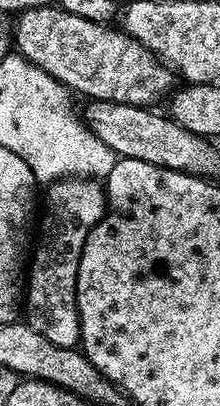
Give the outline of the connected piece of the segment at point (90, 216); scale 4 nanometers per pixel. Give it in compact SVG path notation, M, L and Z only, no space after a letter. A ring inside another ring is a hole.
M92 178L57 179L48 187L51 188L48 189L47 196L44 199L42 196L41 199L37 242L25 275L25 322L46 340L53 341L54 345L78 348L81 340L77 269L89 233L107 213L107 192L102 182Z

